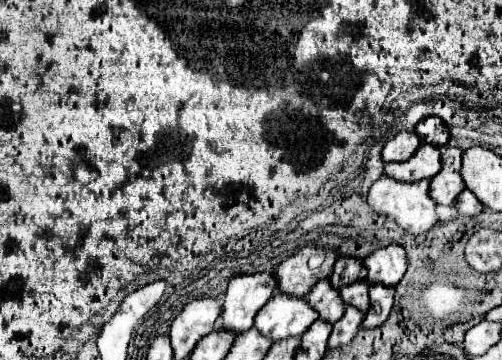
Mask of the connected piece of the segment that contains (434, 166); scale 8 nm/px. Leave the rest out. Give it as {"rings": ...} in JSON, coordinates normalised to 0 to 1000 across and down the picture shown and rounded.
{"rings":[[[843,400],[831,411],[823,439],[807,450],[767,456],[763,483],[791,494],[795,506],[831,506],[843,494],[863,494],[878,472],[878,422],[871,406]]]}

